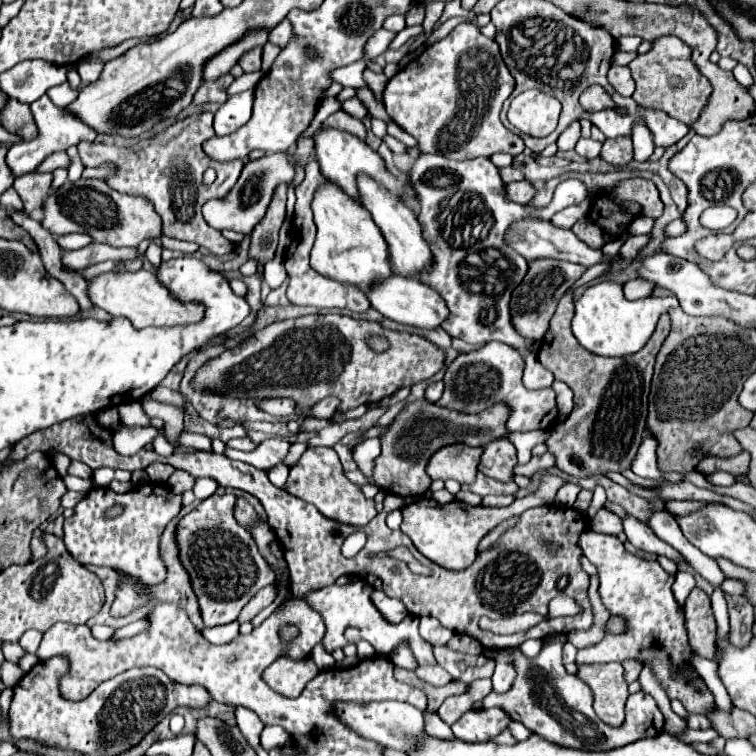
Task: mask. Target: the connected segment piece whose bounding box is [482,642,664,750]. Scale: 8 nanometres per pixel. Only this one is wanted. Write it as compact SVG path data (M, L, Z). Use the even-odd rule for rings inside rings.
M544 644L536 658L526 658L518 646L512 648L512 666L516 678L512 688L504 694L490 692L484 700L484 708L502 708L512 720L522 722L534 734L568 748L582 750L610 750L630 744L640 738L650 738L662 732L664 716L658 710L652 696L638 692L630 694L626 700L626 720L620 728L610 728L598 720L590 702L590 688L578 678L570 676L562 664L562 644Z

